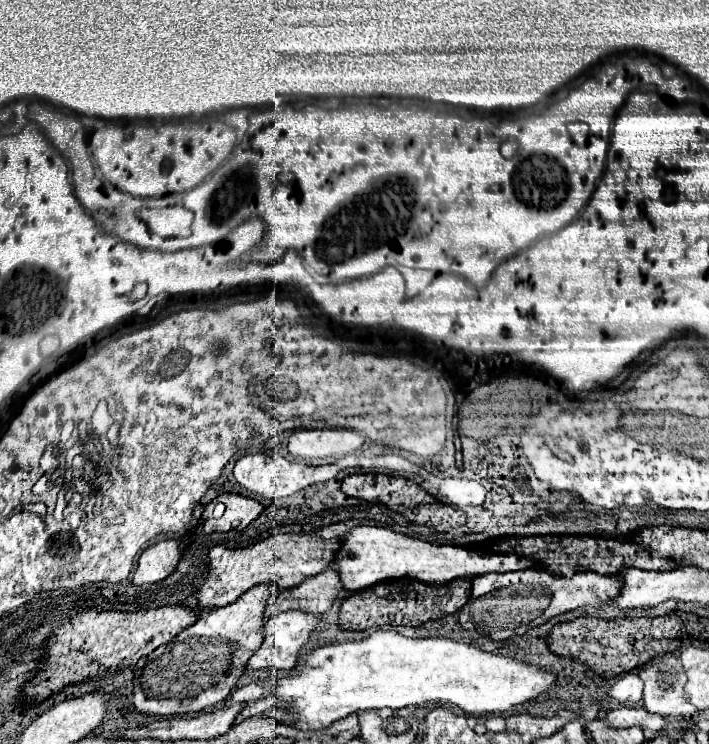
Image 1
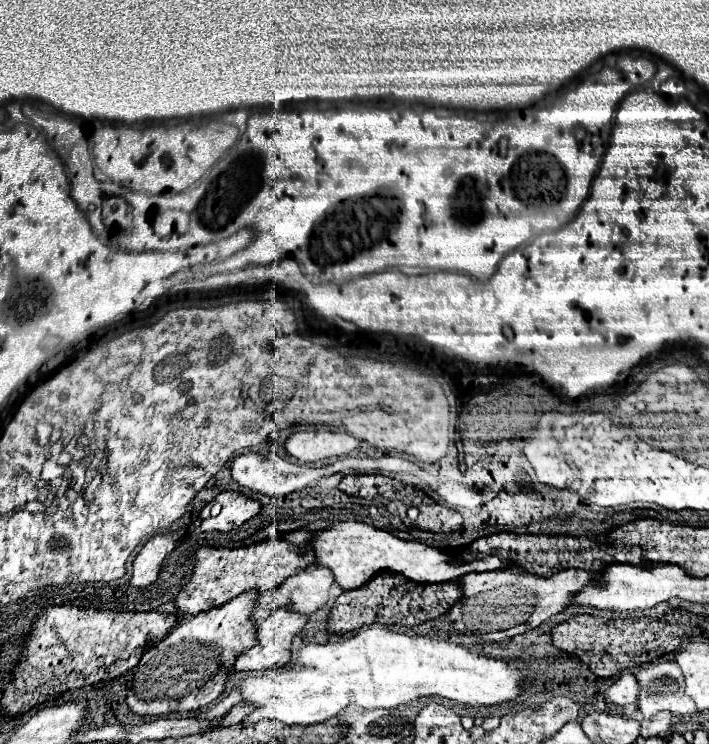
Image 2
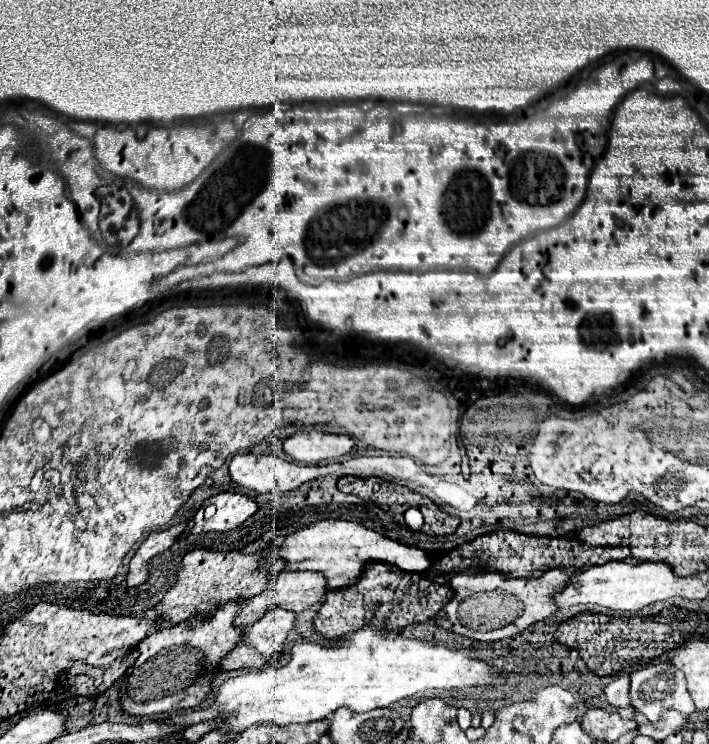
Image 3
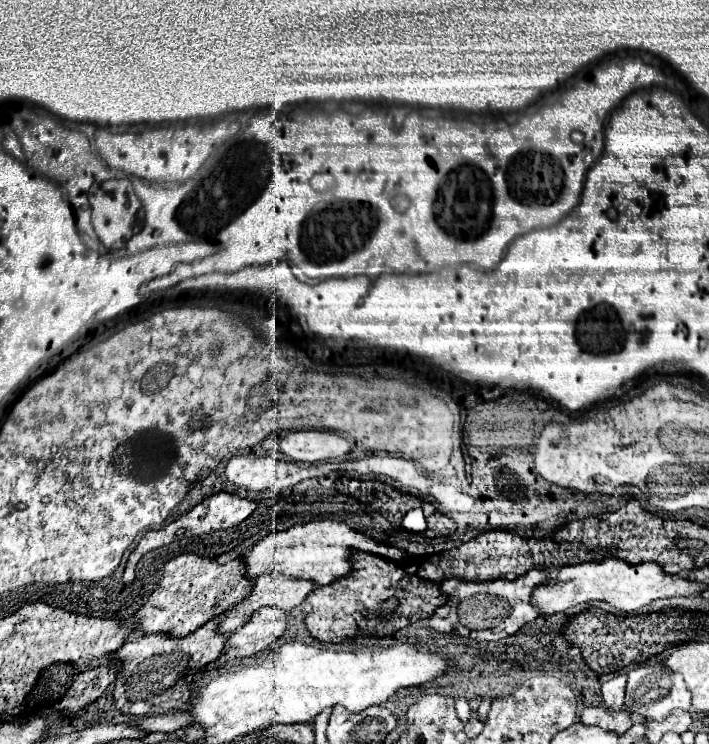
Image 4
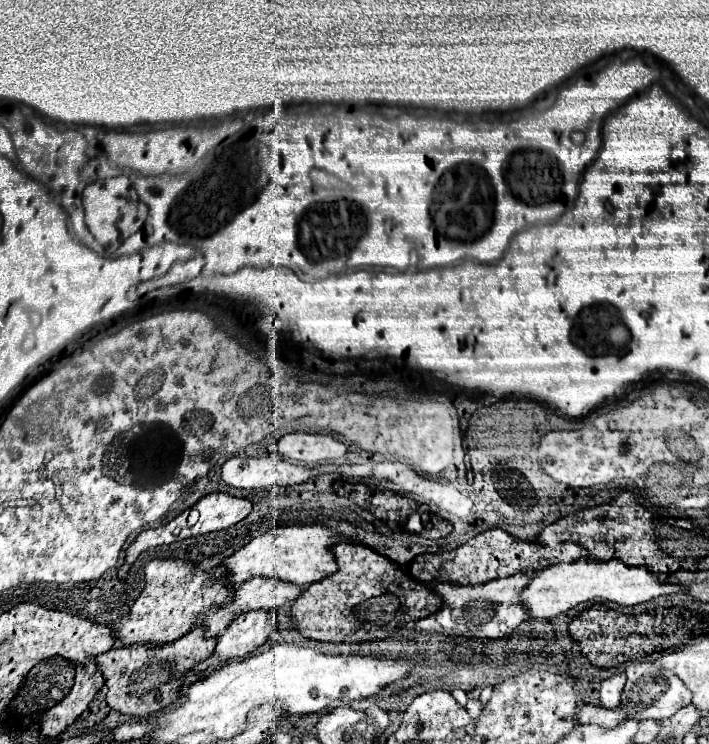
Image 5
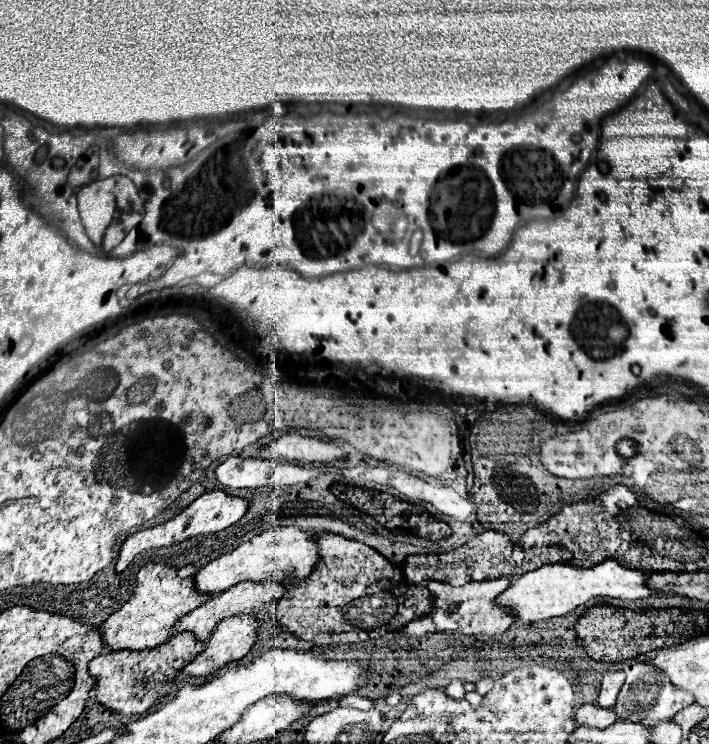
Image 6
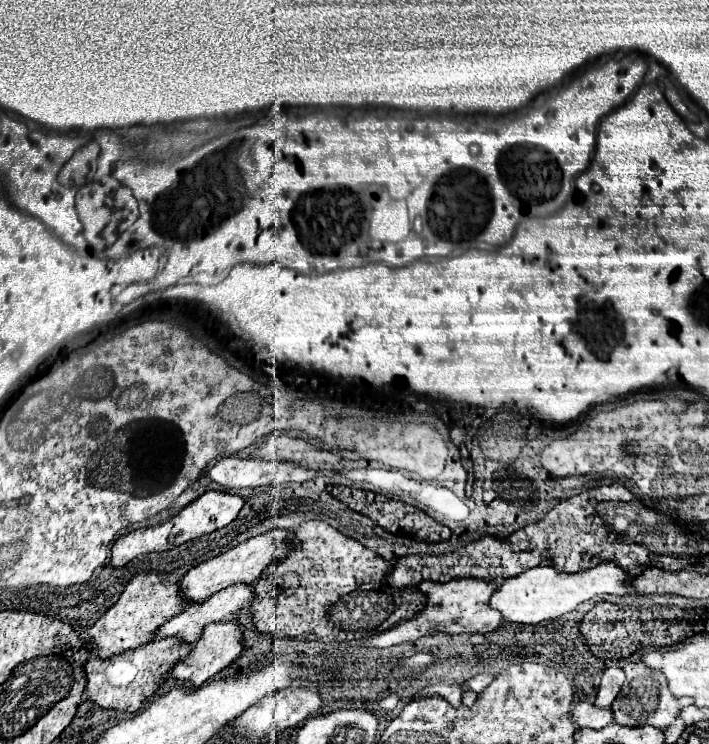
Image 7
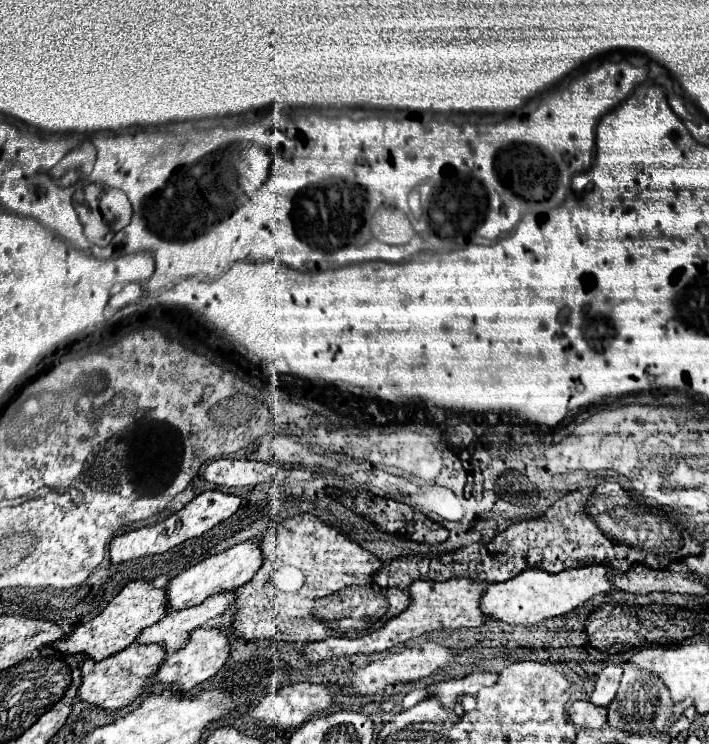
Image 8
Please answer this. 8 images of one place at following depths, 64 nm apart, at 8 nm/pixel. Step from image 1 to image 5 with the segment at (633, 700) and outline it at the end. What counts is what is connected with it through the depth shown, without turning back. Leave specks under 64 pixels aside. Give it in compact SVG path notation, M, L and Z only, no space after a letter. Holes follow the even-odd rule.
M614 674L606 680L602 680L602 686L600 686L600 704L604 708L616 708L620 704L620 692L624 688L624 682L626 682L626 674Z

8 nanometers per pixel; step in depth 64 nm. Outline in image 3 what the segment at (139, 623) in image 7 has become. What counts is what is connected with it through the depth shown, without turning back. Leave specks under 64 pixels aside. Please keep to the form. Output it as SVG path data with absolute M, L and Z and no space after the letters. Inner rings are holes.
M192 550L188 552L180 568L176 572L176 582L166 590L162 600L152 608L156 618L166 622L168 626L176 626L188 622L192 618L210 620L214 612L232 600L248 600L256 596L256 592L264 590L268 584L268 576L284 570L282 560L274 560L266 572L258 570L260 554L240 554L240 552L210 552L210 550Z

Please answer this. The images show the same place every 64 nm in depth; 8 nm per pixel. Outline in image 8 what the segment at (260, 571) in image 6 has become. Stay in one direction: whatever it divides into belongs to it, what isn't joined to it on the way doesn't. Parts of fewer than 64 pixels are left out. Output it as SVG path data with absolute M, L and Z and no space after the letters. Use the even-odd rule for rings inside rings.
M252 540L236 544L236 546L220 552L220 554L214 554L214 556L198 562L196 566L180 572L176 578L172 578L166 584L166 588L164 588L164 592L166 592L166 610L172 612L172 610L192 608L192 606L204 602L208 596L236 590L238 586L252 580L252 576L260 568L260 564L262 564L262 556L260 556L260 550L258 550L256 542L252 542Z

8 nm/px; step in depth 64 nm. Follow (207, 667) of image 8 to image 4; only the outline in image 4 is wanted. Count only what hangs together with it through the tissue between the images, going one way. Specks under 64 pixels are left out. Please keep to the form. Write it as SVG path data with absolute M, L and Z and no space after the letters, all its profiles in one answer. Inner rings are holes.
M260 608L250 616L250 620L240 628L228 634L228 640L222 648L224 660L242 660L250 658L264 648L268 648L278 636L286 630L286 614L278 608Z

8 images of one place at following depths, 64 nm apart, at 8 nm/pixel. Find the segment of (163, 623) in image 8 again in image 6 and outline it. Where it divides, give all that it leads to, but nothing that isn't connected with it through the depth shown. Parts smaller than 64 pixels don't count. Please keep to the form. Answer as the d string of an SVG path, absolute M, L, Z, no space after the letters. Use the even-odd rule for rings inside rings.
M274 580L274 582L258 582L258 584L256 584L256 582L240 582L240 584L234 584L232 588L220 592L220 594L214 594L212 600L204 602L202 606L198 606L198 608L194 608L192 612L188 612L186 616L182 616L182 618L174 624L174 630L176 630L176 632L192 632L196 640L204 642L204 640L210 636L212 628L214 628L220 620L230 618L230 616L236 616L236 614L258 612L258 610L266 608L270 602L280 600L282 596L284 596L284 584L280 584L280 582L276 582L276 580Z

